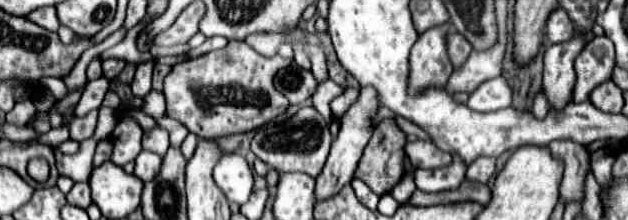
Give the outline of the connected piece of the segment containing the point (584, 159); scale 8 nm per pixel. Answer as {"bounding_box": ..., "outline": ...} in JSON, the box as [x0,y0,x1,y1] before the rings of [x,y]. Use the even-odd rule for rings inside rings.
{"bounding_box":[547,139,591,203],"outline":[[[557,139],[547,145],[551,155],[563,163],[563,177],[559,185],[559,199],[567,203],[583,203],[585,177],[591,171],[591,157],[587,145],[577,145],[571,139]]]}

